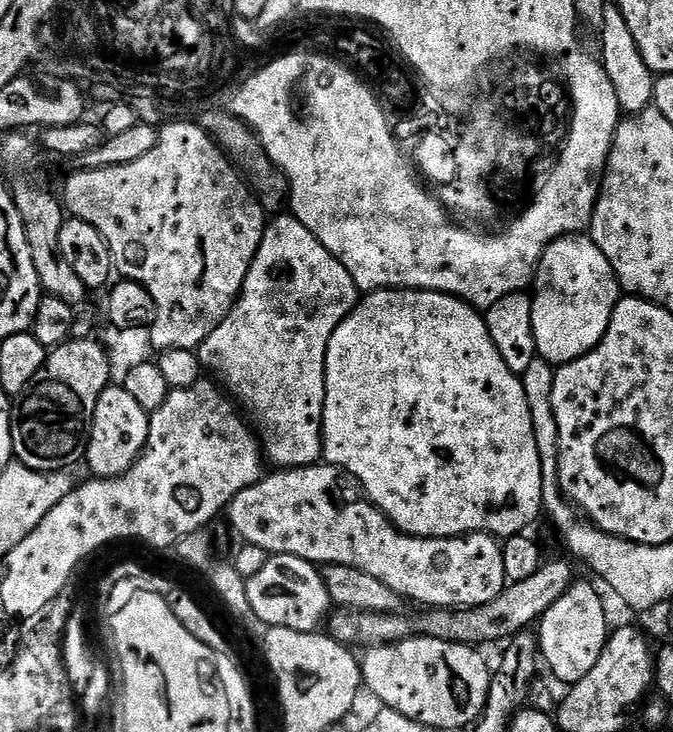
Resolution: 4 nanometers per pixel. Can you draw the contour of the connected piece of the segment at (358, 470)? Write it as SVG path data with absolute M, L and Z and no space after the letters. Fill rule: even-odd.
M390 288L369 292L357 303L356 307L345 320L337 326L330 338L330 346L326 354L326 370L324 371L326 382L326 402L324 403L324 454L323 459L333 464L336 468L343 468L352 475L353 481L359 484L364 490L364 495L372 501L376 507L384 511L384 515L396 525L402 532L409 536L433 536L434 538L446 538L447 536L467 536L470 532L487 532L488 535L497 538L519 536L536 520L536 515L541 515L544 506L544 487L542 486L542 462L538 454L538 442L534 438L534 422L530 418L530 402L526 402L526 390L524 381L509 366L506 366L505 359L494 346L494 341L487 330L485 317L481 315L472 305L458 296L448 296L444 292L426 292L423 290L401 290Z

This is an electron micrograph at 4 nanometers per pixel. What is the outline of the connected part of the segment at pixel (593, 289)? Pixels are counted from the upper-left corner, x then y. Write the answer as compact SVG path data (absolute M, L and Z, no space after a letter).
M588 234L555 240L535 265L536 285L530 288L536 354L553 366L569 364L593 352L602 342L621 289L606 255Z

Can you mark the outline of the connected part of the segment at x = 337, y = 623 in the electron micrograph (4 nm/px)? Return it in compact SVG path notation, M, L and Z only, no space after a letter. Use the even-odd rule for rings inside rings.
M571 559L552 560L541 563L538 574L526 578L526 582L508 584L494 602L486 602L477 608L434 608L424 610L421 616L408 616L409 614L378 614L377 612L349 612L336 610L327 617L326 632L339 644L357 646L375 646L378 644L393 644L399 640L405 640L411 636L429 636L430 638L442 638L446 642L458 642L459 644L471 644L473 646L485 646L484 644L496 644L507 642L519 632L531 629L539 621L541 616L571 590L574 577L572 577Z

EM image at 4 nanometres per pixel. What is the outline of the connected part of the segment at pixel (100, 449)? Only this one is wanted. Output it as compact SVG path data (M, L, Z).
M110 386L98 398L98 406L94 406L92 432L88 436L88 454L86 465L93 477L107 478L120 476L138 459L146 446L150 413L138 406L131 394L126 394L123 386Z

